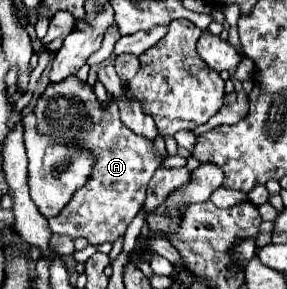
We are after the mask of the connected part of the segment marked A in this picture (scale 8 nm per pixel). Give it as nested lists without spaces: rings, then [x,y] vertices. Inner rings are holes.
[[[76,76],[62,82],[50,82],[38,98],[34,116],[38,134],[60,144],[76,144],[94,156],[94,168],[86,184],[74,192],[58,216],[48,220],[52,234],[70,238],[82,236],[90,244],[114,242],[138,214],[140,204],[146,200],[148,182],[160,166],[160,156],[154,144],[136,136],[122,124],[116,102],[110,100],[106,108],[100,108],[94,88]]]

